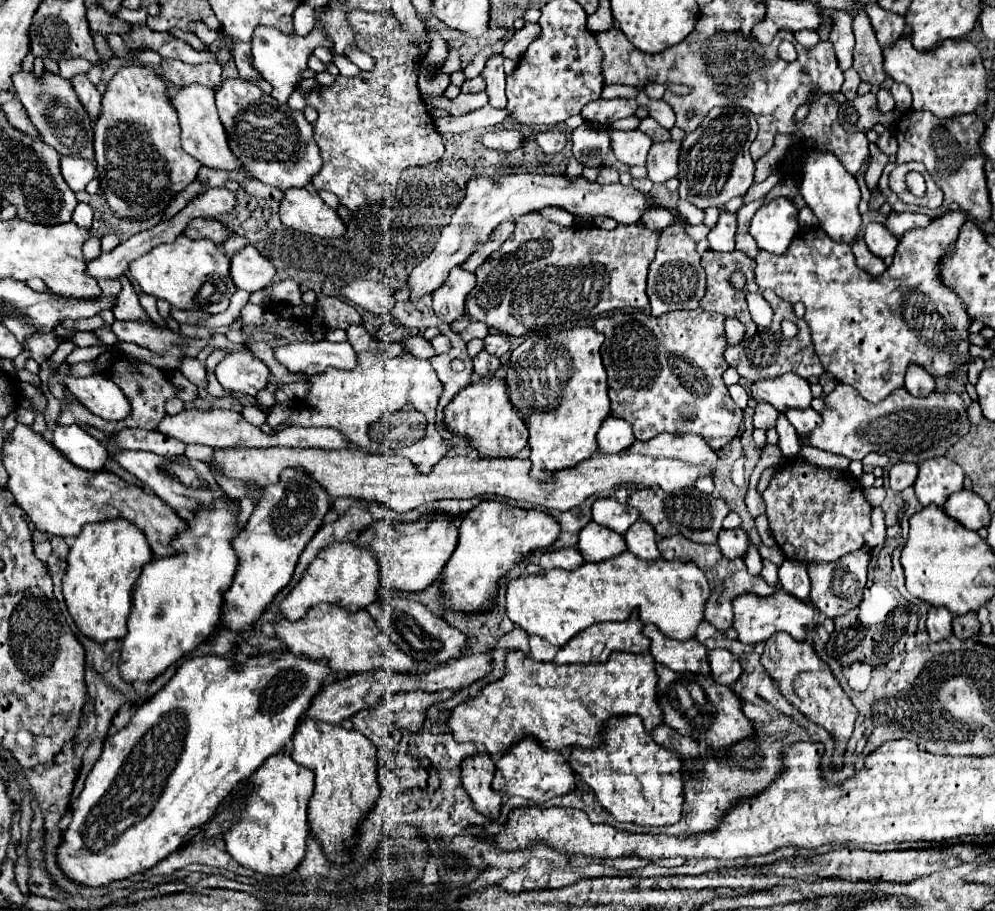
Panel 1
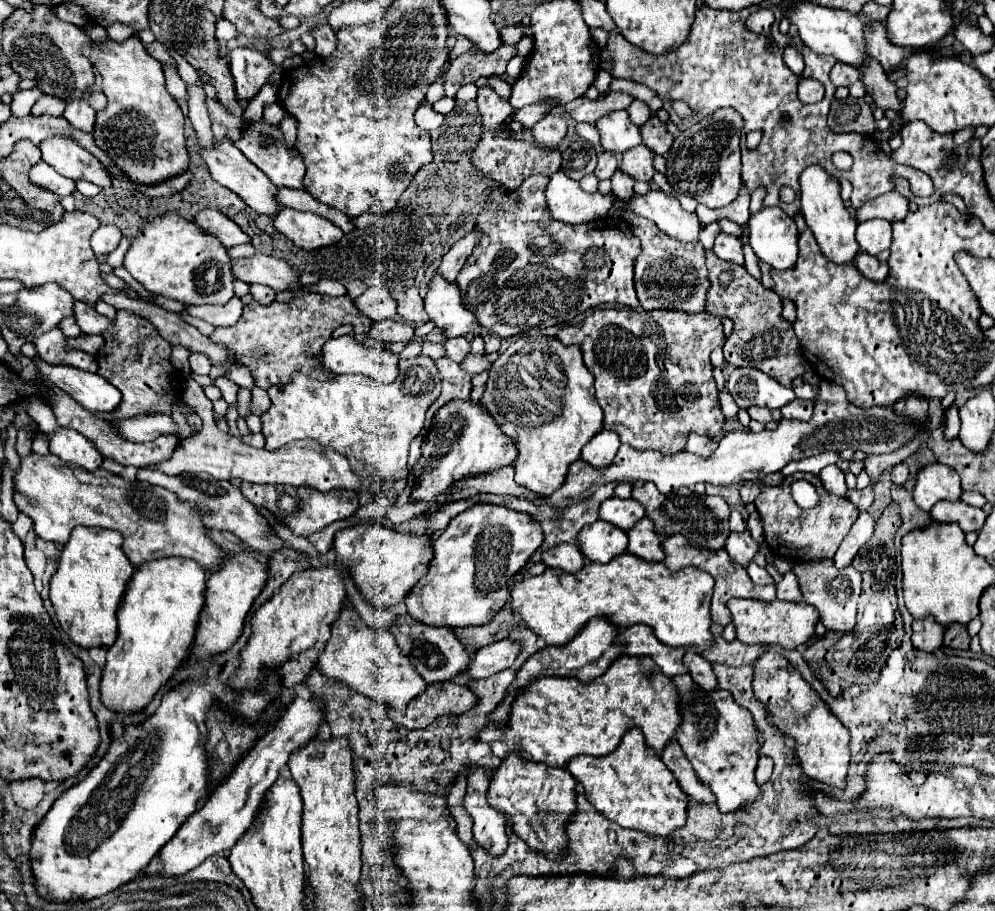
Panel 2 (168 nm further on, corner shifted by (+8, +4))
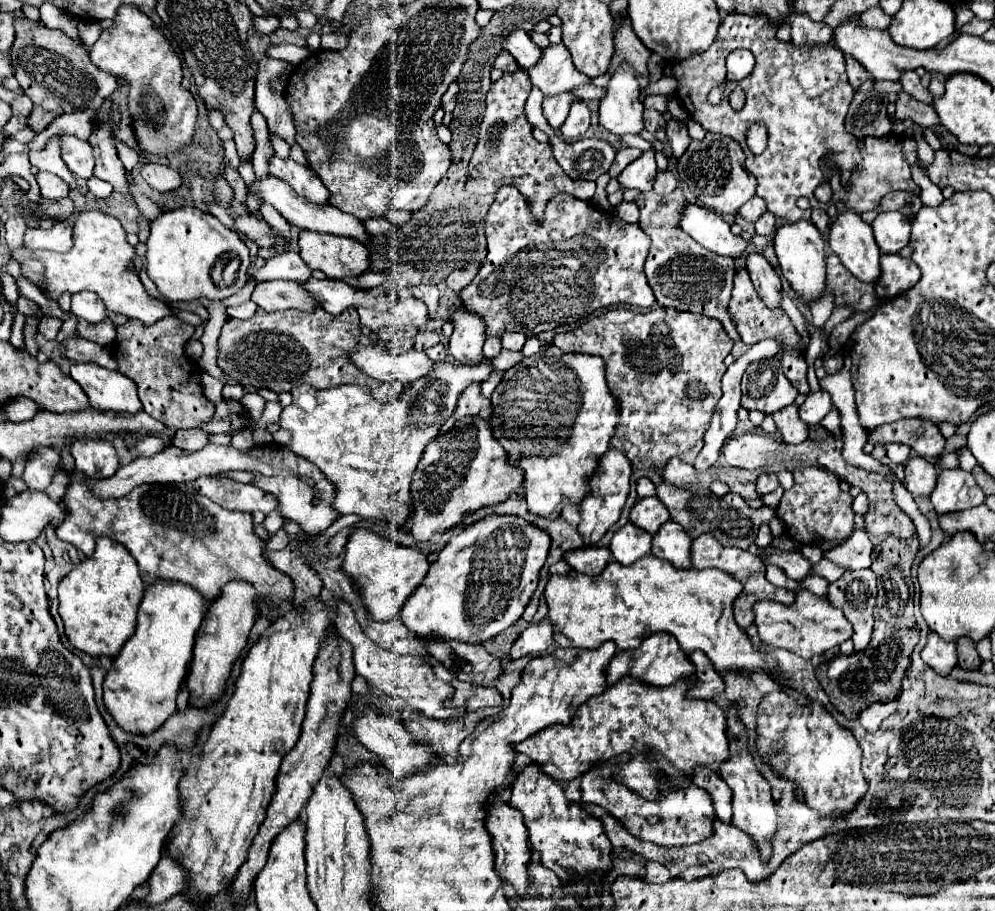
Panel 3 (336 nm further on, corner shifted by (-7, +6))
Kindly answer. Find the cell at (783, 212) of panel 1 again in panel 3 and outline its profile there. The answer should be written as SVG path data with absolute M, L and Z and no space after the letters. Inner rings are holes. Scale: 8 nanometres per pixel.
M811 221L781 225L775 237L775 255L783 277L803 303L809 305L811 301L821 299L825 291L825 239Z

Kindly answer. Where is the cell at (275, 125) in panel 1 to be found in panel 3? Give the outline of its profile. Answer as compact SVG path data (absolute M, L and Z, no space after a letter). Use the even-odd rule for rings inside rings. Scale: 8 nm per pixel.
M273 157L269 161L269 173L277 179L283 179L289 183L301 197L309 199L311 203L325 205L329 203L329 189L323 185L323 181L315 175L311 167L297 165L293 159L279 159Z

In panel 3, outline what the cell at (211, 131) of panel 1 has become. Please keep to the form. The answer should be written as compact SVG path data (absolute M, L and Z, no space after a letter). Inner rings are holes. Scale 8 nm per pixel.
M267 175L263 181L255 181L249 191L261 193L263 201L271 203L291 225L295 225L299 229L309 229L309 231L315 231L315 233L339 235L339 237L351 237L351 239L359 239L365 245L371 243L371 235L365 231L365 227L363 227L363 223L359 219L355 219L353 215L345 215L343 211L339 211L333 205L315 205L315 203L309 203L307 199L303 199L301 195L291 191L291 185L287 185L285 181L279 181L273 175Z

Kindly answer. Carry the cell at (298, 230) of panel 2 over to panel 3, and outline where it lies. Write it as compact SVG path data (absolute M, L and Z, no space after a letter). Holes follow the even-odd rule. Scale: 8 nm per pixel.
M301 231L299 249L301 249L299 253L301 253L303 261L311 269L323 271L325 277L329 277L329 279L343 279L343 281L355 279L367 271L369 251L363 243L357 243L355 239L337 237L337 235L321 235L321 233L313 233L313 231Z

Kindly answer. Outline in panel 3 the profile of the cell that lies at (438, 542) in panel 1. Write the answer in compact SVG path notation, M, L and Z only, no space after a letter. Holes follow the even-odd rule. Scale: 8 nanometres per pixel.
M355 529L345 545L343 571L355 579L355 587L359 587L359 595L363 595L363 605L367 609L369 619L395 619L401 611L407 597L421 585L429 571L429 557L419 549L395 547L389 539L367 531Z

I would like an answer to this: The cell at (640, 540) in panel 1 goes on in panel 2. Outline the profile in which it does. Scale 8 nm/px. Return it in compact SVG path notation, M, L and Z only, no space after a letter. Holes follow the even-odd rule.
M648 517L636 521L628 533L628 553L646 559L646 561L664 561L664 551L660 547L660 537L654 531Z

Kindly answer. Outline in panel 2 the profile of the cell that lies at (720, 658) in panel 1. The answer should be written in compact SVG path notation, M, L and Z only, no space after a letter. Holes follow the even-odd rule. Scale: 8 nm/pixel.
M688 649L684 655L684 665L688 667L690 675L702 689L706 689L706 691L716 689L716 675L712 673L712 663L708 659L704 659L700 653L694 653L692 649Z

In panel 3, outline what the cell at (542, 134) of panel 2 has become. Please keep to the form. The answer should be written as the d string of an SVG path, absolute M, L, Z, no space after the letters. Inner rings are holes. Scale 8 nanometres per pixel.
M575 101L569 109L569 117L565 119L565 123L561 125L561 135L567 139L579 139L587 133L591 125L591 113L585 101Z

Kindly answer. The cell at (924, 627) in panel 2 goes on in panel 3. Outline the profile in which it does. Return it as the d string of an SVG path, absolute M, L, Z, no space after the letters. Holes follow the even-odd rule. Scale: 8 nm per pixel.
M929 633L927 645L921 651L921 657L937 675L947 677L953 671L953 667L957 665L957 647L955 643L947 643L939 639L939 635Z

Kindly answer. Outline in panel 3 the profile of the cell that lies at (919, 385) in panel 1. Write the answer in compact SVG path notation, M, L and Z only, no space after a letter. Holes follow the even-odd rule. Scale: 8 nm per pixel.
M903 419L891 425L875 427L867 433L867 441L871 443L907 443L921 457L939 459L945 449L945 439L939 433L939 427L933 423L925 423L923 419Z

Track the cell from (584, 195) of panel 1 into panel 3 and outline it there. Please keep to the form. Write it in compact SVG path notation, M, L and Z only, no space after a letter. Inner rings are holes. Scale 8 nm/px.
M687 205L679 225L705 249L717 255L725 255L731 259L739 259L747 255L745 249L749 243L743 237L735 237L731 233L731 225L721 215L711 213L709 209Z

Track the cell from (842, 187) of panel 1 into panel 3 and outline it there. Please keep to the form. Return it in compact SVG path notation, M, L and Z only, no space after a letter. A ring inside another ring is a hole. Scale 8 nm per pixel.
M841 213L829 229L827 243L855 277L865 283L877 283L881 251L873 239L871 225L863 223L857 213Z

